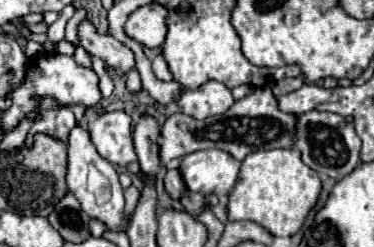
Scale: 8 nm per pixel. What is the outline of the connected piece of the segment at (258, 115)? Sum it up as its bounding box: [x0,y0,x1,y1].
[159,88,297,164]

